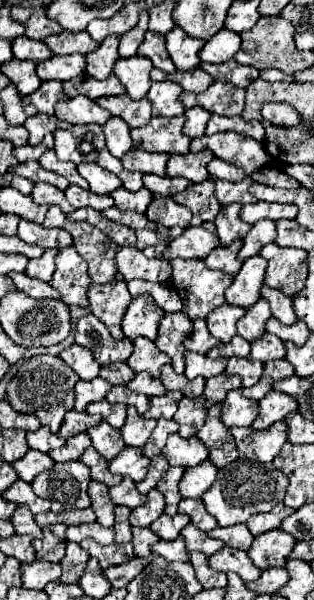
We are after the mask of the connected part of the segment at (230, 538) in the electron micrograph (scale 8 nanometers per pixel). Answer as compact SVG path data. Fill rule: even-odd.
M236 524L236 526L228 526L228 528L222 528L222 526L216 526L214 530L208 532L212 538L218 538L222 540L226 546L230 548L238 548L238 550L248 550L254 536L250 534L250 530L246 528L246 524Z

